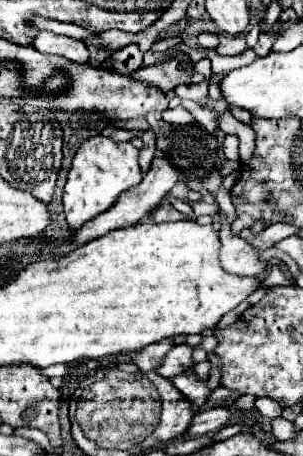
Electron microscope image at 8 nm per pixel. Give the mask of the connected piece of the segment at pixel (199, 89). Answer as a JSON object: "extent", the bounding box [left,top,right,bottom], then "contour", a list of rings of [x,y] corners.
{"extent":[174,83,208,107],"contour":[[[198,83],[192,87],[176,87],[174,91],[180,99],[192,99],[194,103],[198,103],[202,107],[208,105],[208,85],[206,83]]]}

